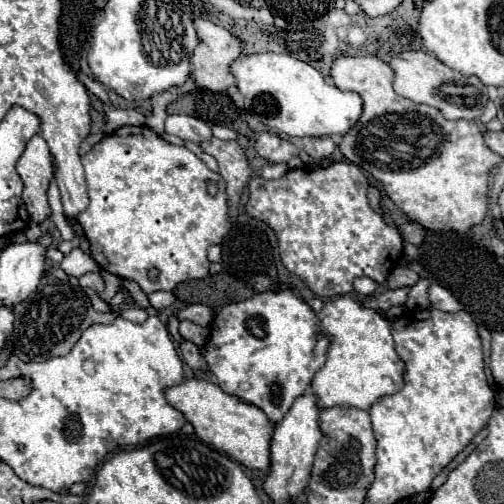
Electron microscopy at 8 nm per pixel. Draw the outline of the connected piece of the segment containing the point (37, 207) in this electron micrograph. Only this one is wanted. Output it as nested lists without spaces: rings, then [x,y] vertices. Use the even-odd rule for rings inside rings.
[[[33,135],[17,161],[17,173],[23,179],[23,201],[33,223],[43,223],[51,209],[47,203],[47,187],[53,179],[51,153],[41,135]]]

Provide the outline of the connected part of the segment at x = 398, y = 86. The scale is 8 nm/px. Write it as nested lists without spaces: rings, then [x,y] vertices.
[[[403,51],[391,59],[391,67],[395,69],[395,93],[401,97],[407,97],[415,103],[427,103],[437,107],[447,119],[467,119],[475,121],[485,111],[485,105],[489,101],[487,87],[477,77],[465,77],[443,65],[437,57],[425,53],[425,51]]]

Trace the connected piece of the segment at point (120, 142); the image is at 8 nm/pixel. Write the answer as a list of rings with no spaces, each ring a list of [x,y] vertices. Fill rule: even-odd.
[[[125,125],[107,135],[83,157],[83,167],[91,203],[79,215],[79,223],[91,243],[91,257],[101,269],[135,281],[147,295],[153,291],[173,291],[177,283],[209,275],[207,247],[221,243],[231,227],[229,197],[219,173],[207,169],[187,147],[167,143],[145,125]],[[209,181],[217,181],[219,185],[215,195],[207,191]]]

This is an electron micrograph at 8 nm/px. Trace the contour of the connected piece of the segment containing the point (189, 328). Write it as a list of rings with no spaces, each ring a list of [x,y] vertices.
[[[181,321],[179,333],[184,339],[201,347],[209,341],[209,327],[201,327],[191,321]]]

